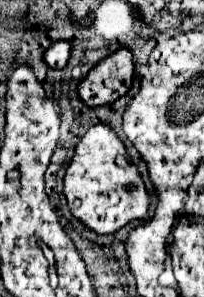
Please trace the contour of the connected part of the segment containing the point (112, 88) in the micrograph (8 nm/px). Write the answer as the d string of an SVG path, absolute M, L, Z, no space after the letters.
M118 49L92 67L90 73L78 83L78 97L88 107L110 105L130 91L132 75L132 53L128 49Z

